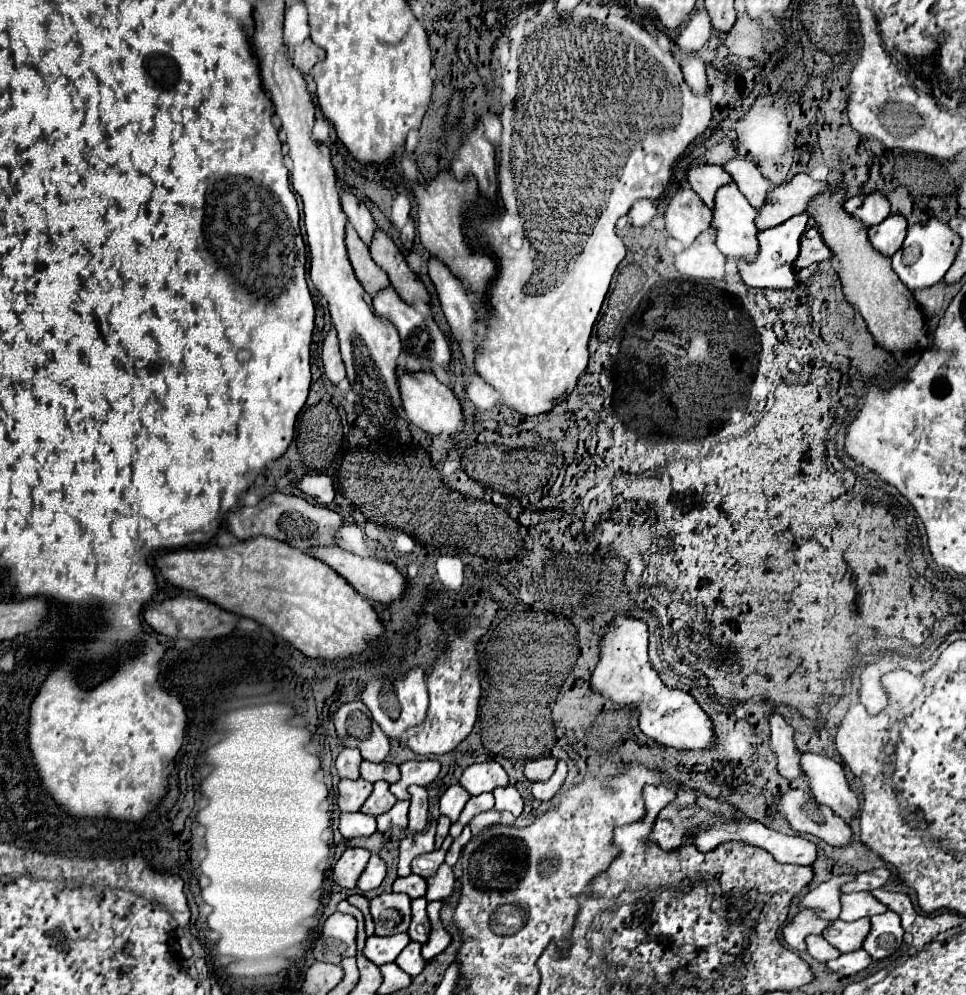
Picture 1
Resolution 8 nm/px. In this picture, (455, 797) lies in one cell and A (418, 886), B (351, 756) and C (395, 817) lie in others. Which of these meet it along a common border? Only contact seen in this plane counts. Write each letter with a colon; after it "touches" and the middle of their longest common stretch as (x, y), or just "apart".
A: apart
B: apart
C: apart

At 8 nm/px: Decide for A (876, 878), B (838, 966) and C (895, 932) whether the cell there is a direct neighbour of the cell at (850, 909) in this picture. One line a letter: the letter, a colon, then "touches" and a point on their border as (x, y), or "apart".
A: touches (856, 891)
B: apart
C: touches (879, 914)

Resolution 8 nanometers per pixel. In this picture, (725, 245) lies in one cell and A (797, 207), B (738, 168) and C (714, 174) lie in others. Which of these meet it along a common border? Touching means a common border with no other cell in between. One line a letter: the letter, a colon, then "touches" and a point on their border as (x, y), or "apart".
A: touches (755, 221)
B: touches (745, 196)
C: touches (716, 193)

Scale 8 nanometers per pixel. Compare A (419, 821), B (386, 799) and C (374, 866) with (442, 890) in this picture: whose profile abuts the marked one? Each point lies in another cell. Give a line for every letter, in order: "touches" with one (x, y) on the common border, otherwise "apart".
A: apart
B: apart
C: apart

